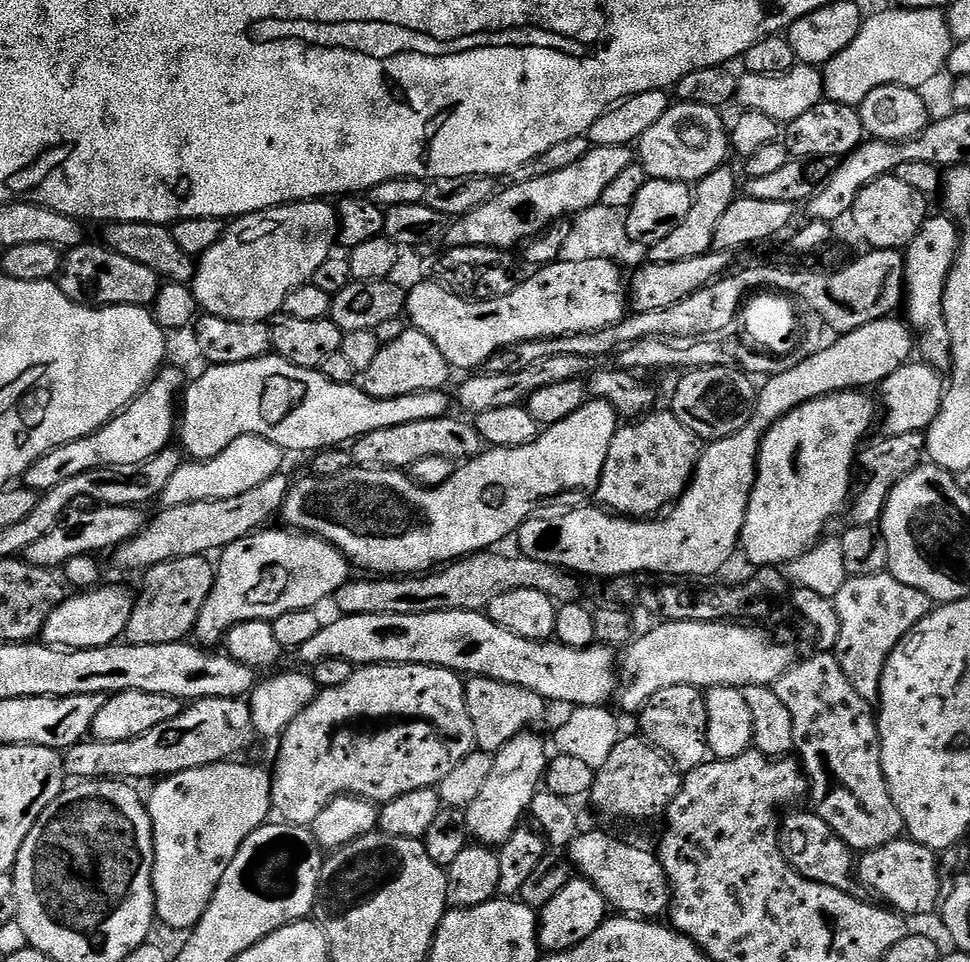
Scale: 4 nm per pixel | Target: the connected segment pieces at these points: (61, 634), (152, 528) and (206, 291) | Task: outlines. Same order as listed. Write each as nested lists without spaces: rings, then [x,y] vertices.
[[[108,584],[77,591],[76,596],[61,599],[55,610],[46,618],[42,631],[43,643],[65,650],[77,648],[101,648],[117,643],[123,637],[130,622],[134,592],[120,584]]]
[[[278,471],[266,482],[258,482],[250,490],[235,498],[218,498],[206,502],[190,502],[186,506],[164,508],[156,517],[149,519],[138,535],[115,549],[116,564],[120,568],[147,570],[174,558],[208,556],[229,548],[234,542],[261,531],[264,522],[279,513],[288,493],[289,477]]]
[[[321,198],[318,200],[299,200],[296,204],[280,204],[277,208],[267,208],[261,212],[251,212],[248,216],[242,216],[233,219],[231,223],[224,229],[224,235],[221,236],[218,242],[214,242],[214,246],[210,246],[210,250],[206,250],[204,255],[199,257],[196,265],[196,274],[192,277],[190,285],[192,293],[196,295],[196,303],[209,316],[217,316],[223,320],[237,320],[238,322],[246,322],[247,320],[258,320],[267,322],[281,311],[284,307],[286,298],[298,286],[309,283],[314,274],[314,270],[318,270],[318,266],[322,266],[322,262],[326,262],[326,258],[333,255],[335,245],[338,240],[338,212],[335,207],[332,208],[327,199]]]

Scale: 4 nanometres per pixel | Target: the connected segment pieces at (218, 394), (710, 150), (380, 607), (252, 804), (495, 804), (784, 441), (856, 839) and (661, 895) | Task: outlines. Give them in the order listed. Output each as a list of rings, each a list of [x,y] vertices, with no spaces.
[[[275,354],[259,356],[250,362],[213,364],[205,369],[189,388],[187,385],[183,389],[182,407],[178,412],[178,444],[193,460],[214,460],[222,454],[222,450],[226,450],[226,446],[230,446],[230,442],[243,436],[274,442],[288,454],[315,454],[323,448],[347,445],[374,430],[406,426],[406,422],[422,422],[426,418],[447,416],[450,412],[447,391],[444,390],[402,394],[402,398],[374,398],[355,383],[339,384],[327,380],[323,371],[294,366]]]
[[[673,103],[650,130],[638,141],[638,162],[644,168],[644,173],[654,180],[677,180],[689,186],[696,181],[706,178],[718,168],[725,167],[727,156],[730,156],[730,132],[726,127],[726,120],[720,117],[721,113],[710,106],[701,104]]]
[[[500,550],[474,552],[447,566],[433,571],[431,574],[413,574],[407,578],[368,578],[372,580],[356,580],[350,578],[334,594],[337,613],[346,616],[369,616],[370,614],[426,614],[427,612],[484,612],[494,598],[506,594],[510,590],[542,590],[557,605],[575,604],[581,599],[580,584],[575,575],[561,570],[555,564],[538,562],[523,554],[503,556]]]
[[[225,762],[222,764],[207,764],[201,768],[191,768],[175,772],[173,776],[157,779],[152,793],[146,796],[150,822],[152,823],[152,841],[154,842],[154,862],[152,863],[152,889],[156,895],[156,915],[159,923],[169,924],[172,928],[191,929],[202,918],[207,910],[212,895],[219,885],[220,874],[230,866],[231,860],[238,854],[239,847],[249,838],[250,834],[269,823],[272,807],[272,773],[267,767],[259,768],[256,764],[236,764],[240,762]]]
[[[532,730],[519,732],[517,736],[510,738],[510,742],[506,742],[506,746],[499,748],[493,755],[490,775],[482,785],[478,798],[474,798],[474,802],[466,810],[468,835],[473,841],[489,846],[499,846],[506,842],[506,838],[510,838],[510,834],[514,834],[516,828],[521,827],[523,820],[520,819],[531,809],[532,799],[545,779],[545,771],[550,761],[550,753],[548,754],[543,738],[535,736],[534,733],[535,731]]]
[[[853,390],[819,396],[817,400],[799,404],[768,427],[760,443],[756,481],[746,510],[746,522],[740,531],[742,556],[744,552],[752,566],[786,566],[817,543],[825,535],[824,527],[843,508],[845,511],[853,491],[856,444],[865,443],[864,435],[878,420],[877,401],[868,395],[867,391]]]
[[[817,651],[816,656],[808,656],[804,661],[793,663],[791,668],[787,668],[780,678],[775,682],[776,693],[778,699],[786,706],[786,710],[790,710],[790,722],[794,722],[794,752],[800,761],[800,767],[804,770],[804,775],[808,778],[808,796],[812,804],[811,811],[822,818],[822,822],[826,822],[826,826],[830,826],[830,830],[834,830],[834,834],[838,834],[838,838],[842,838],[842,842],[846,842],[857,853],[863,854],[874,850],[878,846],[886,846],[886,842],[894,842],[901,839],[905,835],[906,829],[904,819],[898,810],[898,806],[894,806],[894,798],[888,789],[888,783],[884,777],[882,770],[882,754],[880,753],[880,729],[878,727],[877,717],[874,715],[874,708],[869,701],[860,697],[858,690],[854,690],[854,686],[850,686],[850,678],[846,678],[846,674],[842,674],[842,666],[838,666],[838,658],[832,652]]]
[[[581,831],[572,839],[572,843],[566,849],[567,859],[573,869],[583,879],[591,882],[602,894],[602,898],[608,903],[609,909],[617,913],[633,918],[660,918],[667,913],[668,904],[672,900],[672,891],[668,885],[666,874],[660,865],[660,857],[655,851],[647,852],[636,844],[627,844],[608,832],[587,832]]]

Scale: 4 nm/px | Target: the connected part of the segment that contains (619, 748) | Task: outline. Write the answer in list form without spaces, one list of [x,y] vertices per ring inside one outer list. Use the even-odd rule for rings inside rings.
[[[639,734],[633,736],[625,735],[610,750],[610,758],[606,758],[606,766],[602,766],[595,773],[593,786],[590,791],[592,804],[600,812],[608,816],[621,816],[624,820],[648,820],[651,816],[667,813],[670,802],[680,789],[682,773],[659,748],[656,748],[650,741]]]

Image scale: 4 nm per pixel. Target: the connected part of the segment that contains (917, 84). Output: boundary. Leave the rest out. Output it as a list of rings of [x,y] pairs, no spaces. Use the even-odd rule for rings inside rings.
[[[894,6],[891,10],[865,19],[857,38],[823,67],[825,97],[831,103],[856,108],[865,100],[870,90],[877,89],[880,85],[896,84],[903,88],[923,89],[922,86],[930,83],[947,67],[953,43],[947,15],[943,9],[906,11]]]

